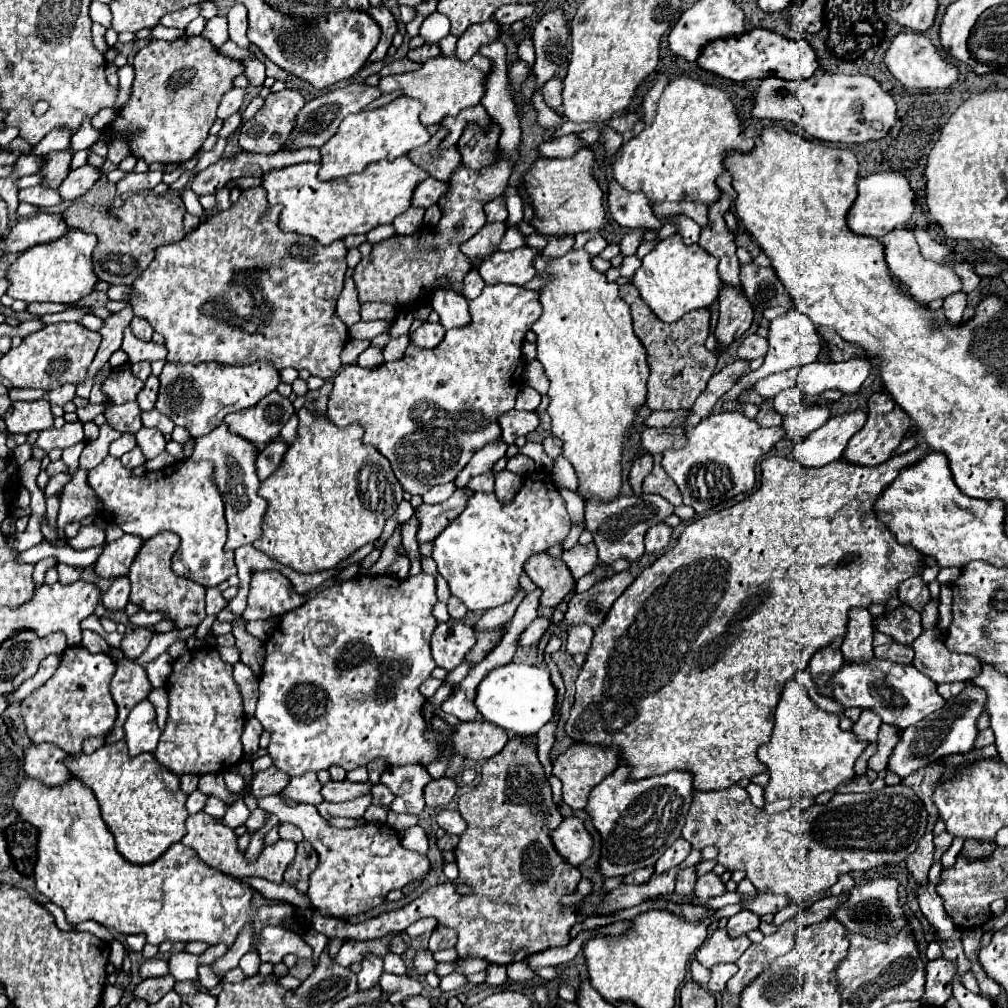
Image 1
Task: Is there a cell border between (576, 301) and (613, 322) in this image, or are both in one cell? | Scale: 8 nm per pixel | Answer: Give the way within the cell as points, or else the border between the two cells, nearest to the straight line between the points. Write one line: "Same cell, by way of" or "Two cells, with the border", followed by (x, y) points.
Same cell, by way of (582, 309)

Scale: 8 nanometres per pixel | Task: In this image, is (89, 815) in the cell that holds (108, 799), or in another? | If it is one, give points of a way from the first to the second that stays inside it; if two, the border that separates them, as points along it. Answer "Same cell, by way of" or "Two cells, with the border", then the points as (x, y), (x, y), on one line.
Two cells, with the border (77, 778), (89, 789), (93, 790), (100, 807), (102, 820), (105, 821), (109, 831), (115, 836), (117, 851), (124, 858)

